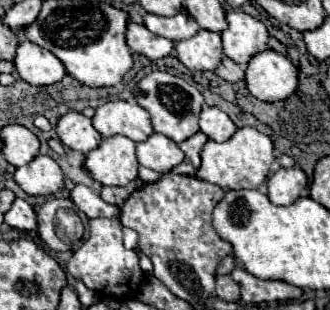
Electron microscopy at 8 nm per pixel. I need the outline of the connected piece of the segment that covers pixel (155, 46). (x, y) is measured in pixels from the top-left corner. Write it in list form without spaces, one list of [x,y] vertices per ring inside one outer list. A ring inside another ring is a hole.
[[[131,21],[127,23],[125,41],[127,41],[131,53],[145,55],[151,61],[167,57],[173,51],[173,41],[159,37],[159,35],[153,35],[149,29],[145,29],[145,25],[137,25]]]

